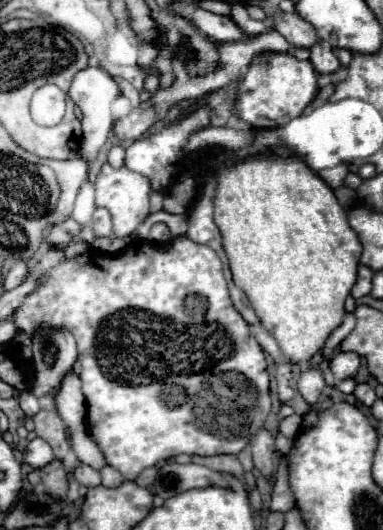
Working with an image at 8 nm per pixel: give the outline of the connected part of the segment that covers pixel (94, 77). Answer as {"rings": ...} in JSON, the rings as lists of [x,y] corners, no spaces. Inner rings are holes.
{"rings":[[[87,66],[83,70],[79,70],[73,78],[73,84],[71,84],[71,90],[69,90],[69,96],[71,100],[81,108],[83,112],[83,140],[81,140],[81,154],[89,158],[89,162],[95,160],[99,148],[107,142],[109,138],[109,132],[113,128],[113,116],[111,116],[111,108],[113,108],[113,102],[117,100],[119,96],[119,86],[115,84],[115,80],[105,72],[101,70],[99,66]]]}

